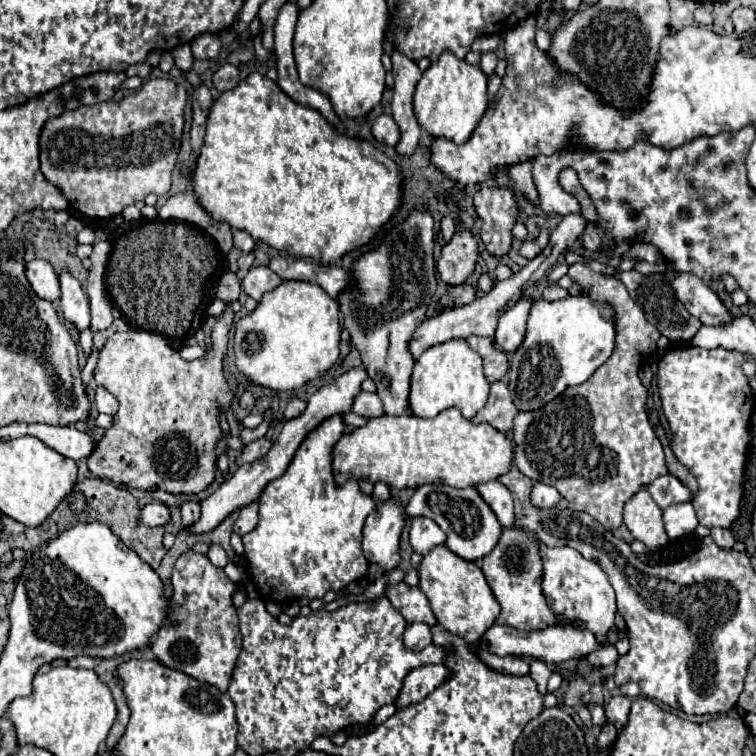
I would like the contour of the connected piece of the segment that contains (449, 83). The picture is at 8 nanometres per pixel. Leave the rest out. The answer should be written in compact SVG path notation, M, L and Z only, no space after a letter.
M443 52L439 60L423 72L413 96L415 116L419 124L431 136L443 136L453 140L455 144L463 144L465 140L469 140L487 104L489 96L487 96L485 72L479 66L459 60L457 56L453 56L453 52Z

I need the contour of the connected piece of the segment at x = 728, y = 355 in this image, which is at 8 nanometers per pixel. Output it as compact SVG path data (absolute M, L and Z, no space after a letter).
M679 346L669 350L657 366L657 388L663 402L665 418L669 420L669 428L673 432L671 450L677 456L677 460L697 478L699 492L693 498L693 506L697 510L699 524L707 528L729 528L731 522L739 516L739 502L743 494L741 482L749 444L749 420L755 408L749 404L751 400L755 404L755 396L751 392L749 378L743 374L741 362L743 354L737 350L703 350L697 346Z

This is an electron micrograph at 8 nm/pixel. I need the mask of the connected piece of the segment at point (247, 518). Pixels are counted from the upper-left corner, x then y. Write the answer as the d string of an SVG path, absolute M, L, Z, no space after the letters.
M253 502L253 504L249 504L249 506L239 510L239 518L237 518L235 526L233 526L233 532L237 532L239 536L245 536L245 534L249 534L257 526L257 522L259 522L257 502Z

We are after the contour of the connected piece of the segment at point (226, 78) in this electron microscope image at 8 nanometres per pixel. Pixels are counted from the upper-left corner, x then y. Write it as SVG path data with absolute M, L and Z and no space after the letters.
M223 64L215 74L213 74L213 86L219 90L219 92L225 92L225 90L231 90L239 84L240 76L239 70L231 64Z

